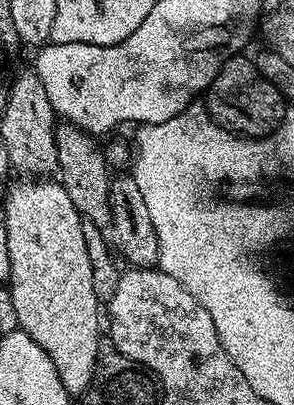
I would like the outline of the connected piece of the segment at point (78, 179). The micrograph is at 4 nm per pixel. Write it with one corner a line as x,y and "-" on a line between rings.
56,125
55,143
57,144
57,160
59,161
57,178
65,188
65,192
69,192
69,200
73,200
73,208
77,208
79,217
84,222
96,226
104,236
111,236
115,233
111,205
109,204
112,175
107,174
109,162
101,146
99,150
99,146
95,142
98,141
79,126

